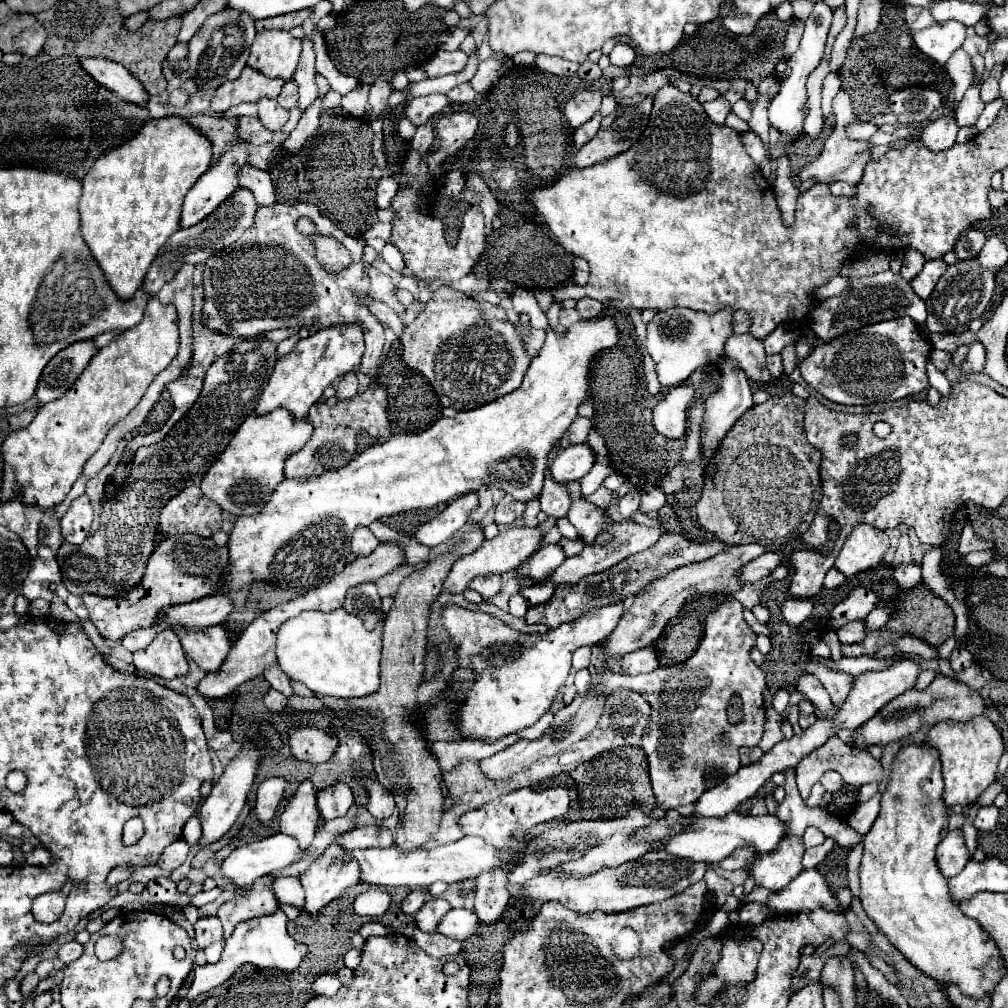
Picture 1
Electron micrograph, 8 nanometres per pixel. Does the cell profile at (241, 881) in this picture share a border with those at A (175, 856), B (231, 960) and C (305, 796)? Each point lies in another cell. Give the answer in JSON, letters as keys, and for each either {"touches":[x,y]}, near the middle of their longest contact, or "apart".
{"A":"apart","B":"apart","C":{"touches":[295,839]}}

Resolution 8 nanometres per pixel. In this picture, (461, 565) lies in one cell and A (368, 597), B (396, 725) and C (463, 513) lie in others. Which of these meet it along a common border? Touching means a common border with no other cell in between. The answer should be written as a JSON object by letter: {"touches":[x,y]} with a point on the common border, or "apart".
{"A":"apart","B":{"touches":[457,559]},"C":"apart"}

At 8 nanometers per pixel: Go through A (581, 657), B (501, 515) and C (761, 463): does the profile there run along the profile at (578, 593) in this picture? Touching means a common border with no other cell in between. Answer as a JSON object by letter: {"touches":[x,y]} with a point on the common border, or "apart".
{"A":"apart","B":"apart","C":{"touches":[722,540]}}

